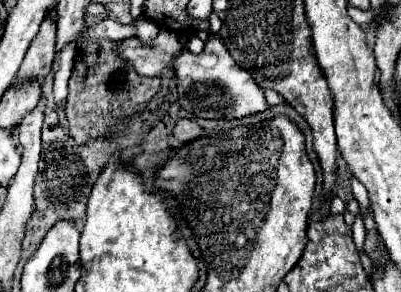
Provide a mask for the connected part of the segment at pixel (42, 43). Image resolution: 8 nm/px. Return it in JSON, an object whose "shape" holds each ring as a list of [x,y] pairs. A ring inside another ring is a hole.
{"shape":[[[53,18],[43,20],[43,24],[37,32],[37,38],[33,38],[33,42],[25,54],[25,60],[21,64],[17,78],[43,80],[51,72],[51,62],[55,56],[55,26],[57,26],[57,22]]]}

